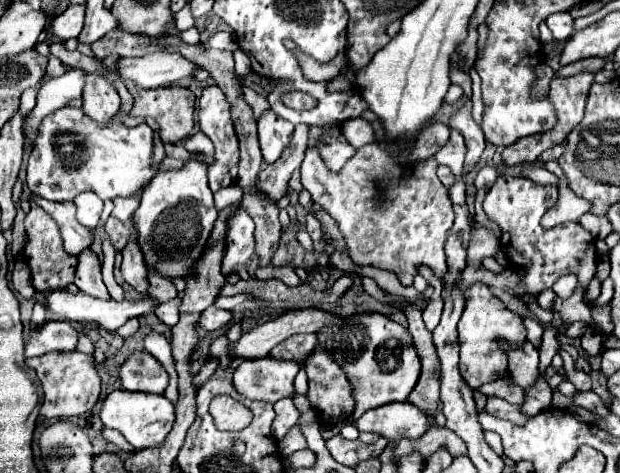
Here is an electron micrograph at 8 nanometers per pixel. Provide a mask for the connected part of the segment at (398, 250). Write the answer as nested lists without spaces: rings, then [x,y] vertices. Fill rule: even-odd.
[[[321,140],[315,146],[305,150],[305,160],[301,164],[301,184],[305,190],[311,192],[313,200],[321,204],[337,220],[339,230],[349,246],[351,260],[359,266],[369,264],[383,270],[391,270],[399,276],[403,286],[411,286],[413,276],[417,274],[415,264],[427,264],[435,270],[437,276],[443,276],[447,272],[447,266],[445,266],[445,238],[447,236],[445,234],[455,222],[455,212],[453,212],[453,202],[449,198],[449,190],[437,178],[439,164],[433,158],[427,160],[427,170],[411,162],[393,164],[391,156],[385,150],[381,150],[381,146],[367,144],[363,146],[363,150],[357,150],[353,158],[349,158],[349,162],[345,164],[345,170],[339,170],[337,174],[333,174],[333,170],[329,170],[325,162],[321,162],[317,154],[317,146],[321,146]],[[377,184],[383,184],[387,188],[387,202],[383,204],[377,204]]]

